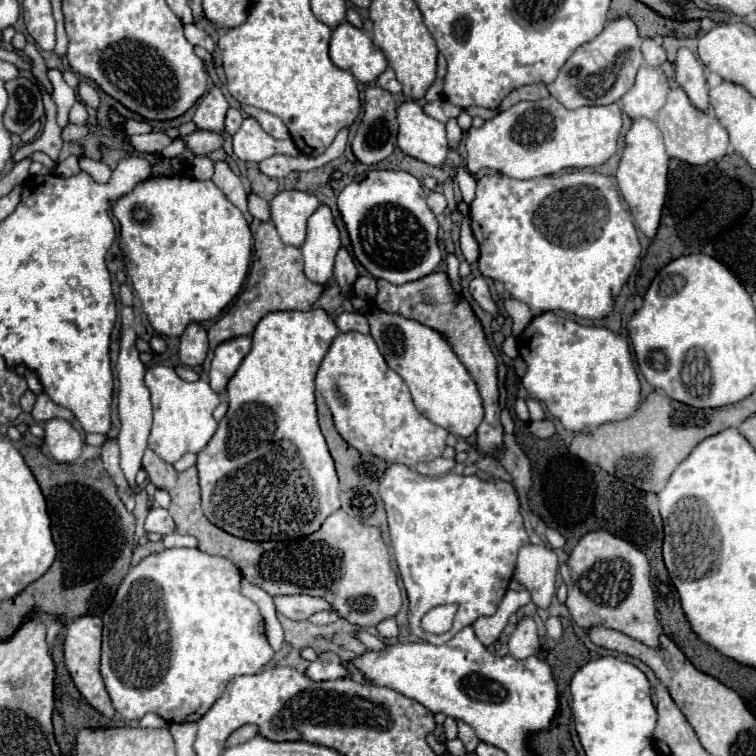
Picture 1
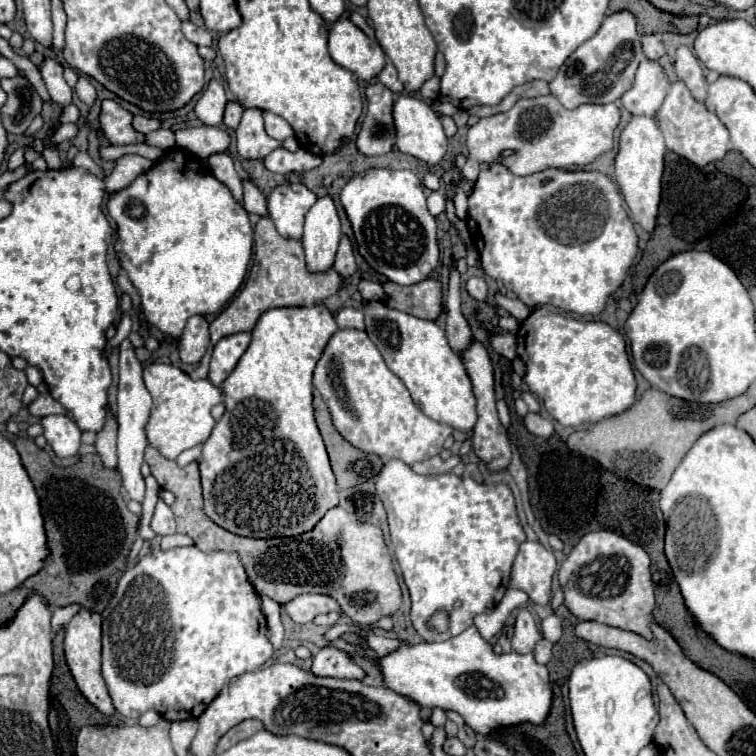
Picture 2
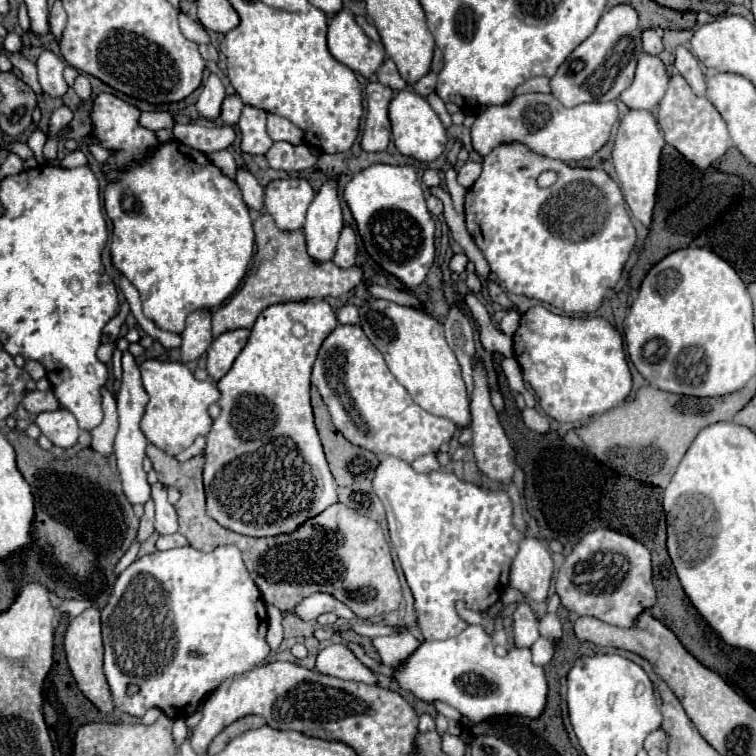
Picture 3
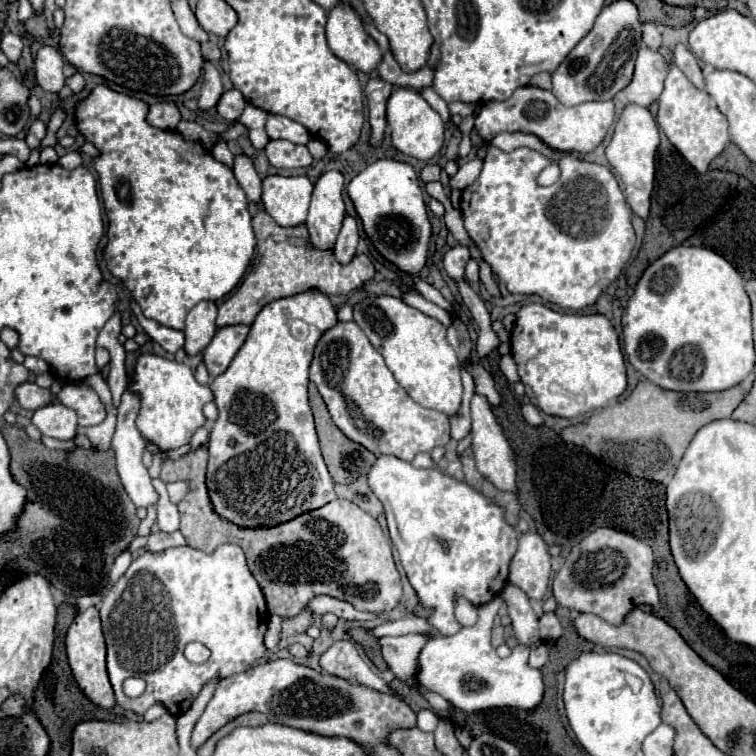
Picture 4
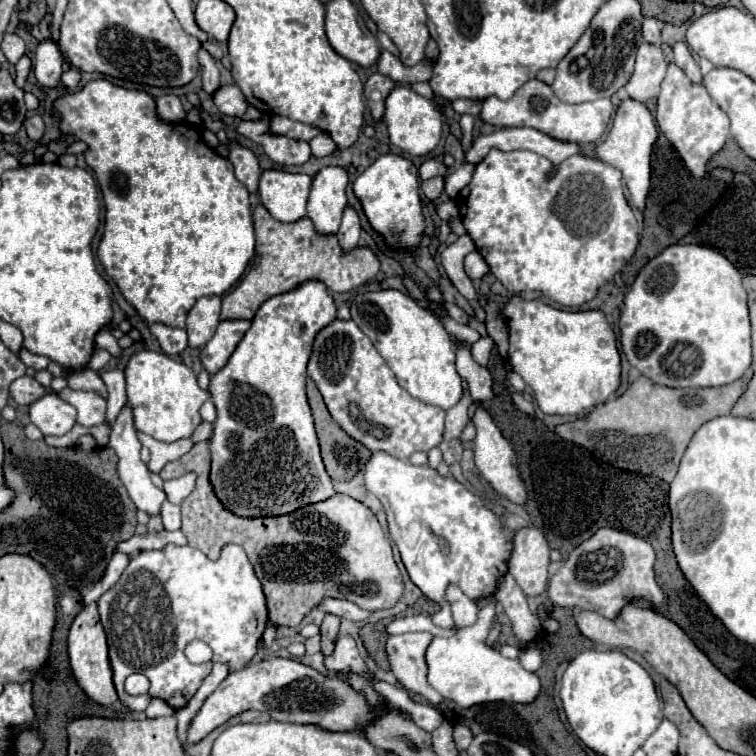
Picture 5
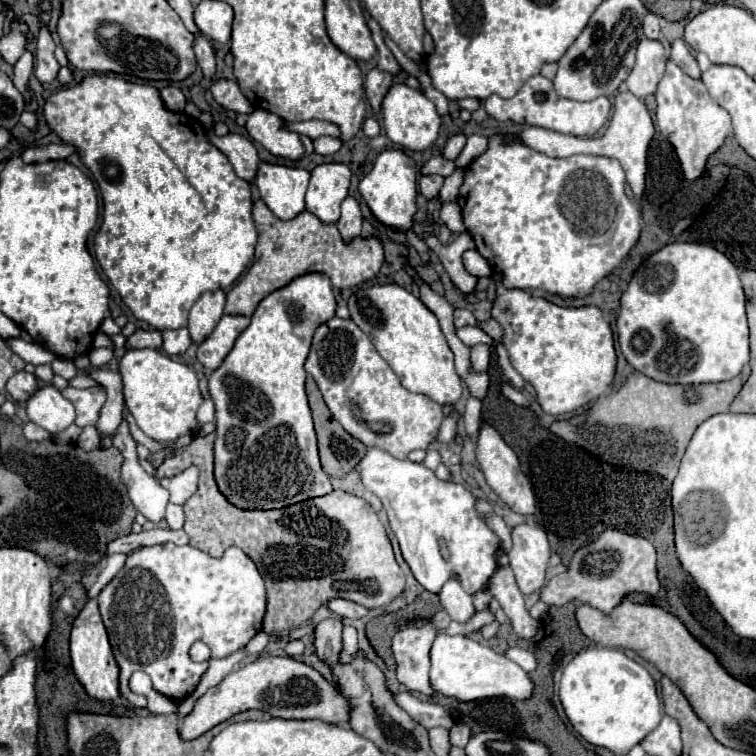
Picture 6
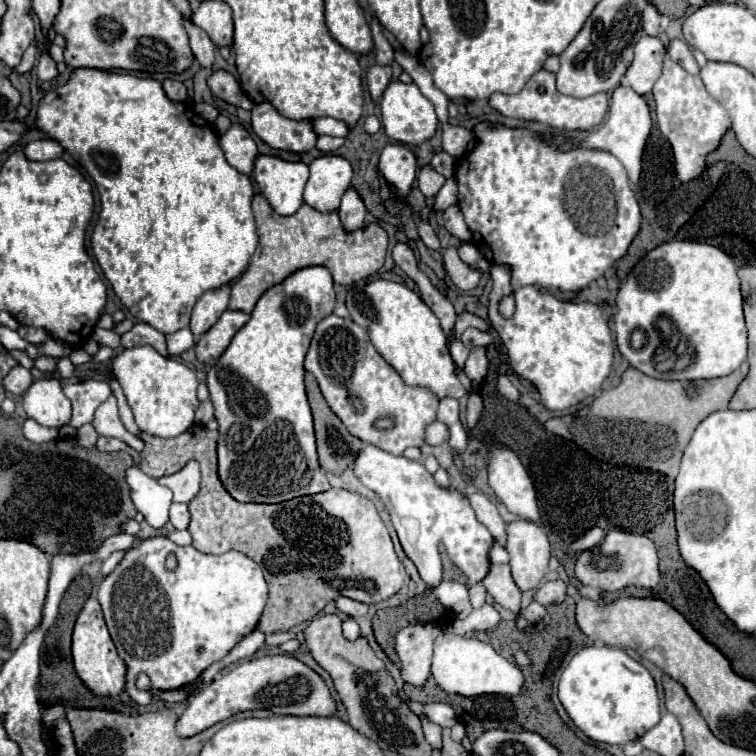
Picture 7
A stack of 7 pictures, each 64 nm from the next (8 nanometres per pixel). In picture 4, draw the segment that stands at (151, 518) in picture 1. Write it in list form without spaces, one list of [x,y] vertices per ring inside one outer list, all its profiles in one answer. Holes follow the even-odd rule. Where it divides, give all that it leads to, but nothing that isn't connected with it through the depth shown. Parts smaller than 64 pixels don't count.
[[[160,478],[154,480],[154,488],[156,492],[160,494],[160,500],[156,504],[156,510],[158,510],[158,526],[162,532],[174,532],[178,530],[178,524],[180,524],[180,514],[178,514],[178,506],[172,504],[168,500],[168,492],[166,492],[166,486]]]

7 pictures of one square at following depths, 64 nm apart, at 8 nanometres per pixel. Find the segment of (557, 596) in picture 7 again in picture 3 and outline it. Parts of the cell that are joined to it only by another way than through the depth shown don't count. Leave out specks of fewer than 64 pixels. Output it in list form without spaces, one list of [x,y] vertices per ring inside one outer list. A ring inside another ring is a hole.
[[[598,528],[576,544],[556,576],[562,606],[578,616],[594,616],[606,624],[628,628],[636,616],[656,604],[650,550],[638,540],[610,528]]]

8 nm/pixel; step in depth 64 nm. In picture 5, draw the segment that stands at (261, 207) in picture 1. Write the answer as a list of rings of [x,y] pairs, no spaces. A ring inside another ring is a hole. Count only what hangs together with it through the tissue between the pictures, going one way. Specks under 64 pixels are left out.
[[[228,142],[228,160],[234,166],[236,178],[250,190],[256,192],[258,190],[258,180],[260,180],[260,166],[258,166],[258,158],[256,154],[242,146],[240,142]]]

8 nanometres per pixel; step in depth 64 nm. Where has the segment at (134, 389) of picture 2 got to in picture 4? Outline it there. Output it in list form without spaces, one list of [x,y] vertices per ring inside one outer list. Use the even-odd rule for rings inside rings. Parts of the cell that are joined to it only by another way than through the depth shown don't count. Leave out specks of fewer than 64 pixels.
[[[124,392],[122,396],[122,404],[118,406],[118,424],[116,424],[116,432],[112,436],[112,450],[116,452],[116,468],[118,468],[118,474],[120,474],[120,480],[130,496],[130,500],[136,504],[136,506],[142,506],[142,508],[148,508],[148,506],[156,506],[158,502],[158,492],[154,490],[152,486],[152,478],[148,474],[148,468],[142,464],[142,452],[146,448],[146,440],[144,436],[138,432],[134,420],[138,416],[138,400],[132,392]]]

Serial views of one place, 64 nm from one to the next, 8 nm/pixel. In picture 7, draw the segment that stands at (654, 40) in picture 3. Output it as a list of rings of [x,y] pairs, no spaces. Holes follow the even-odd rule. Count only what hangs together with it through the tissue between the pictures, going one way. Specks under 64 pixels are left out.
[[[648,4],[642,14],[642,26],[644,26],[644,32],[650,36],[656,36],[660,32],[660,12],[652,4]]]

